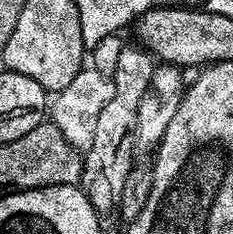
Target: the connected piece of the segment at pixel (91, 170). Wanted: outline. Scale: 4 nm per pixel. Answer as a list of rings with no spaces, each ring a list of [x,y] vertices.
[[[126,45],[118,57],[118,66],[110,76],[114,85],[114,97],[102,109],[98,126],[94,132],[94,145],[84,155],[84,177],[82,190],[90,205],[101,216],[115,212],[128,174],[134,170],[134,136],[140,122],[140,106],[149,98],[148,86],[153,86],[158,75],[157,60],[143,46]]]

